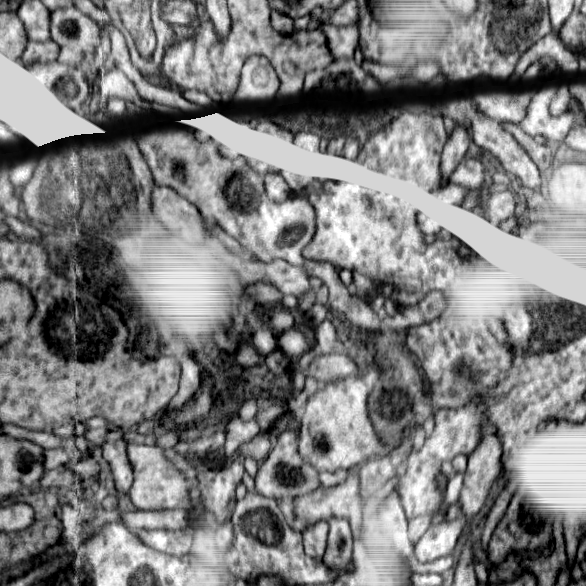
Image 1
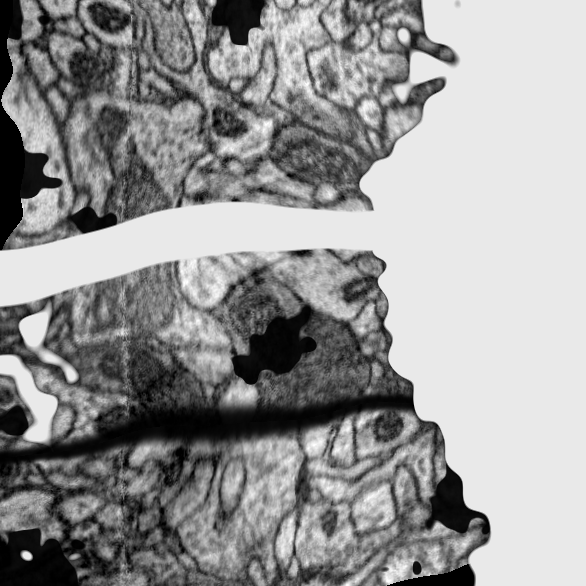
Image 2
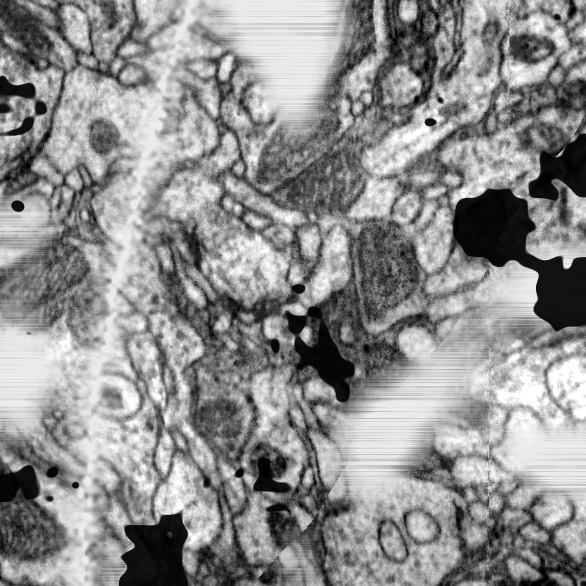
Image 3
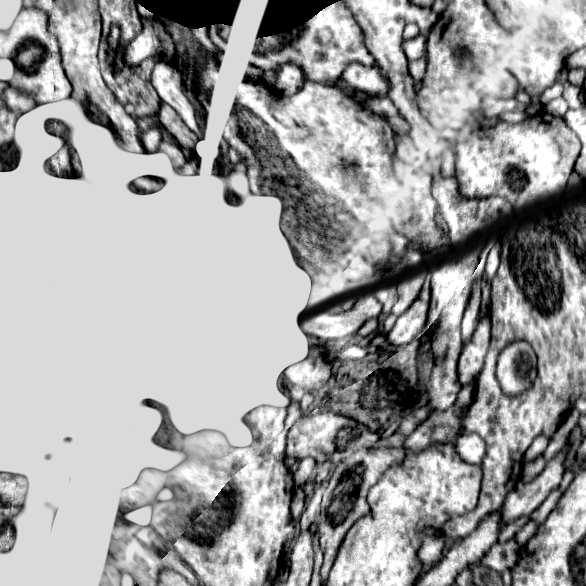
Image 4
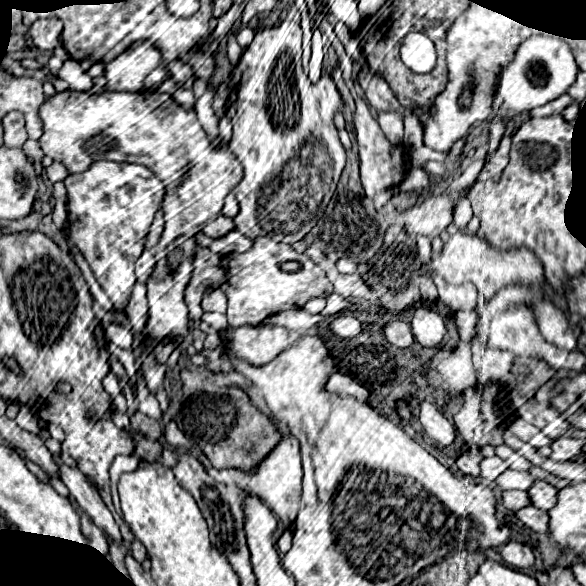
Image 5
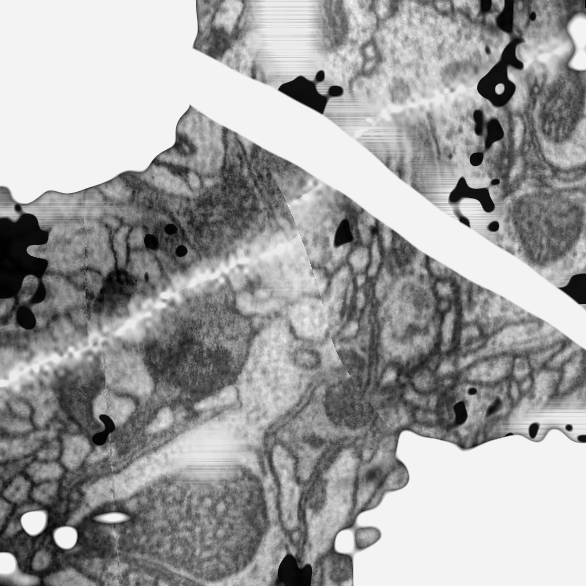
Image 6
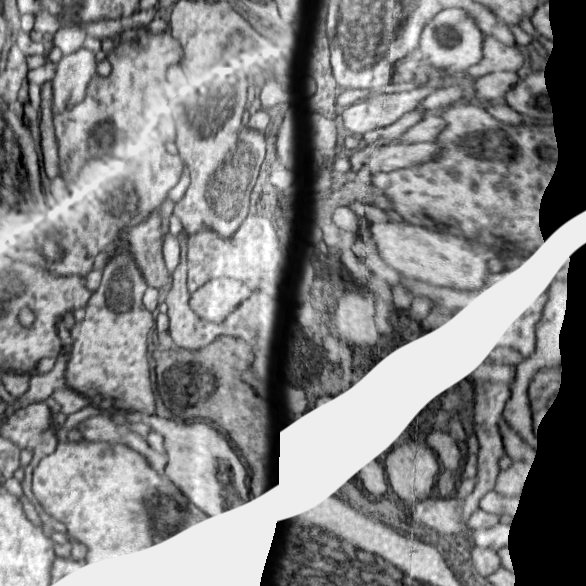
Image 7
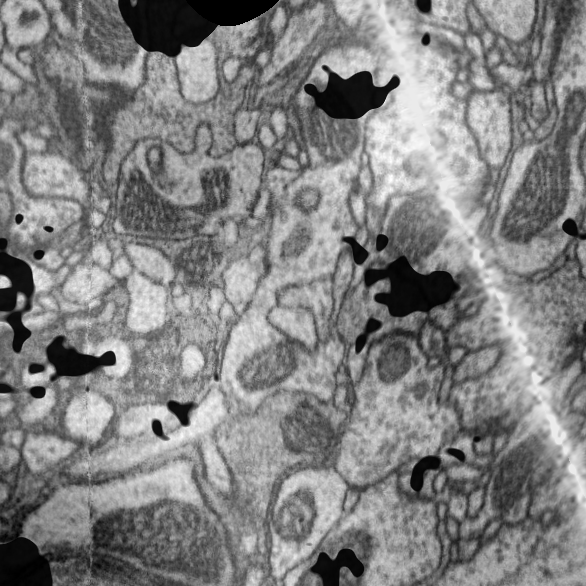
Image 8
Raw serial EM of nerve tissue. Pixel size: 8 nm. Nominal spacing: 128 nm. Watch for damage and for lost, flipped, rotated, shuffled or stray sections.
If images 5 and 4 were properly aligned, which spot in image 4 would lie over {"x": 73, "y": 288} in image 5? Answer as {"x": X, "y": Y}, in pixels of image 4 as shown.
{"x": 509, "y": 243}

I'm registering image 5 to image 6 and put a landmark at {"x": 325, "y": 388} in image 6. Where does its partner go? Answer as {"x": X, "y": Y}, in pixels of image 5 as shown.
{"x": 250, "y": 390}

